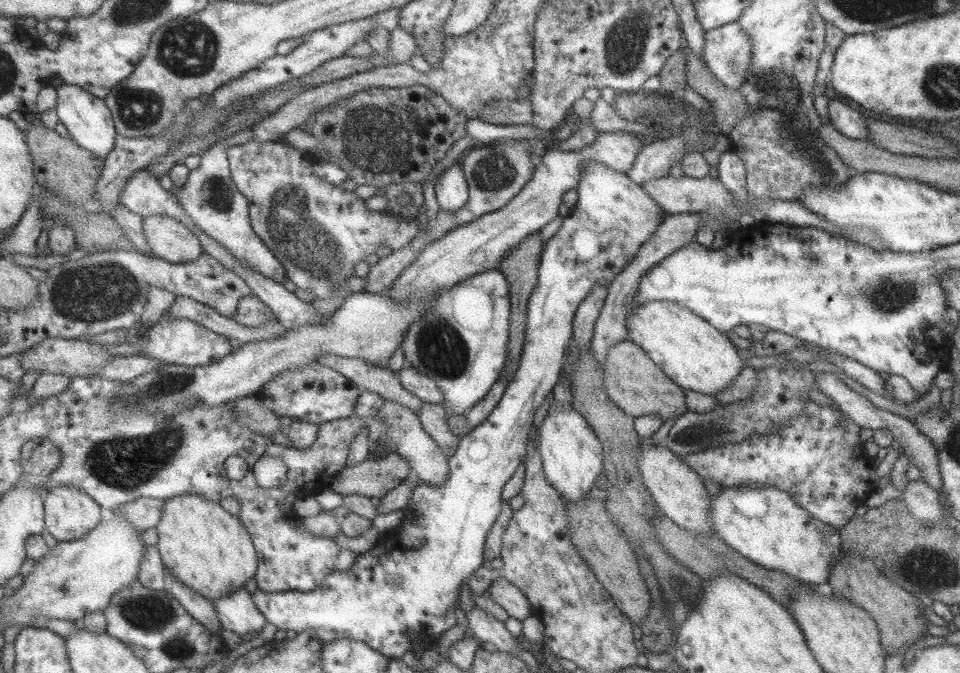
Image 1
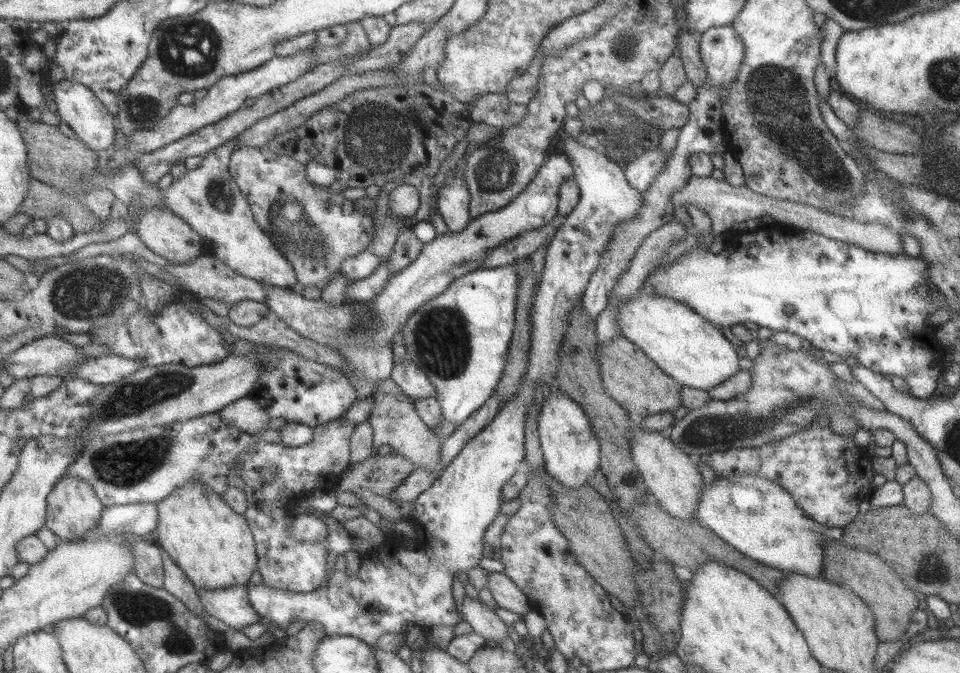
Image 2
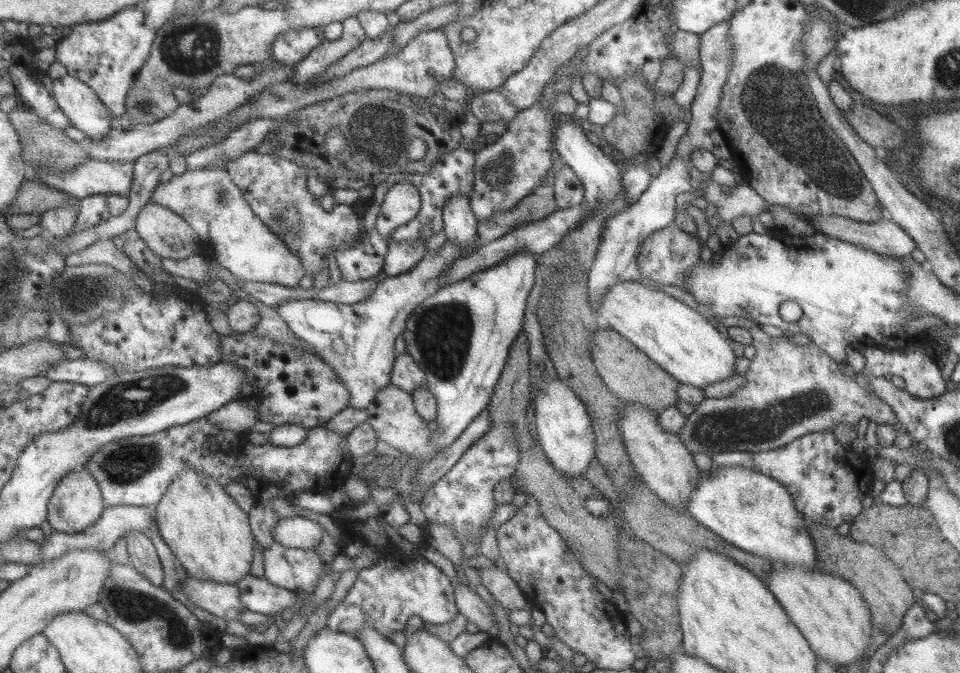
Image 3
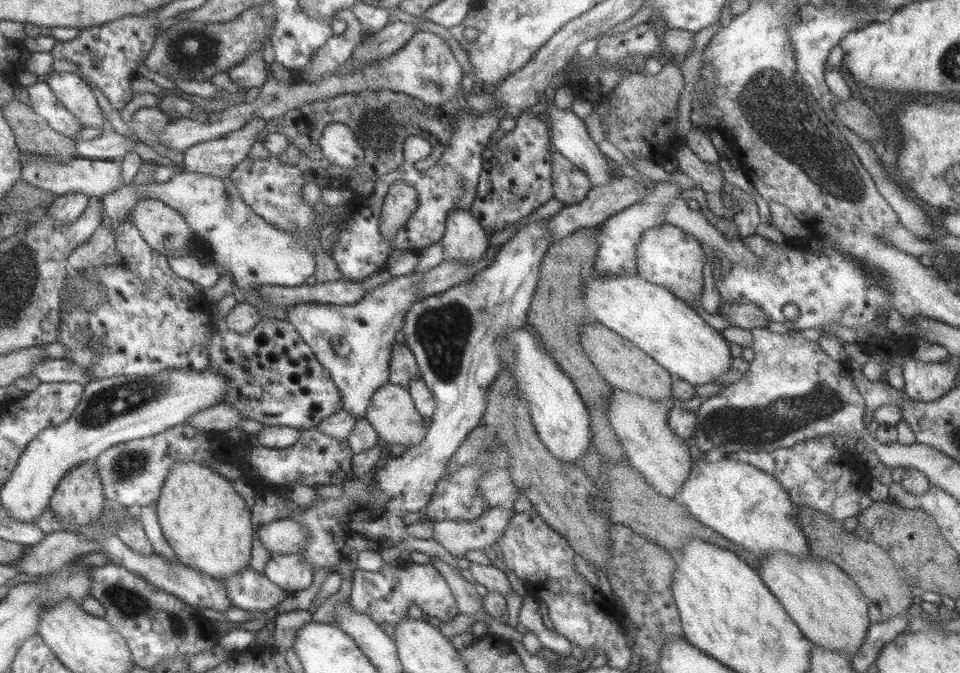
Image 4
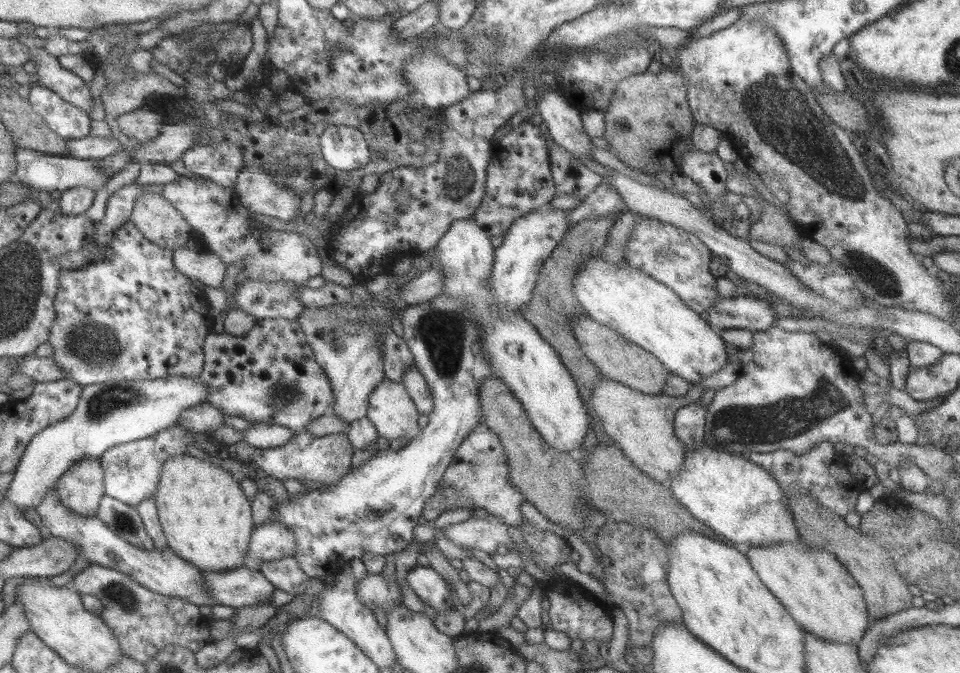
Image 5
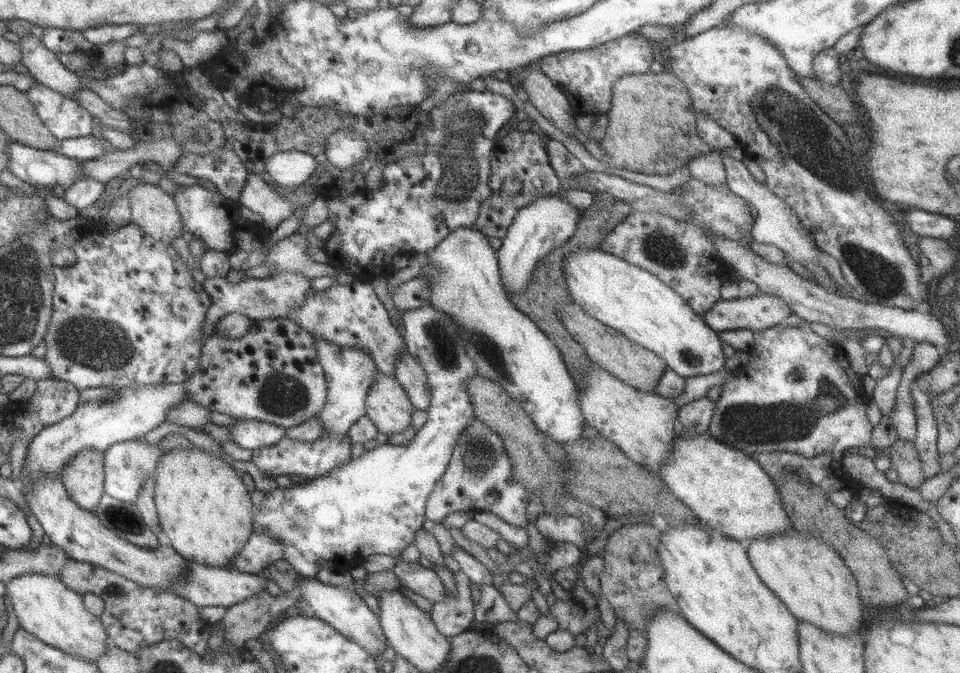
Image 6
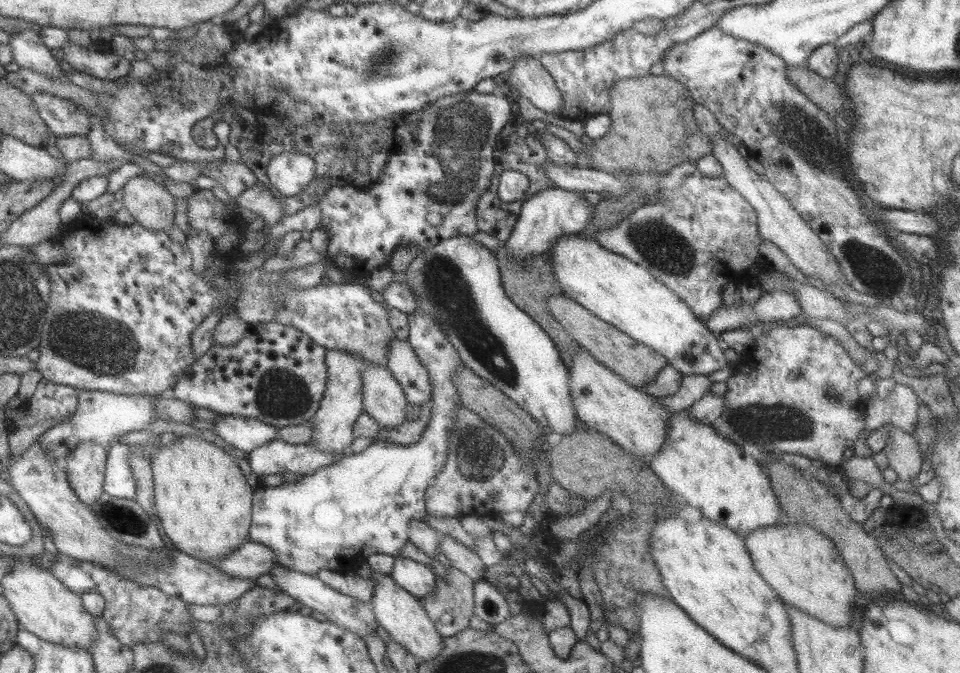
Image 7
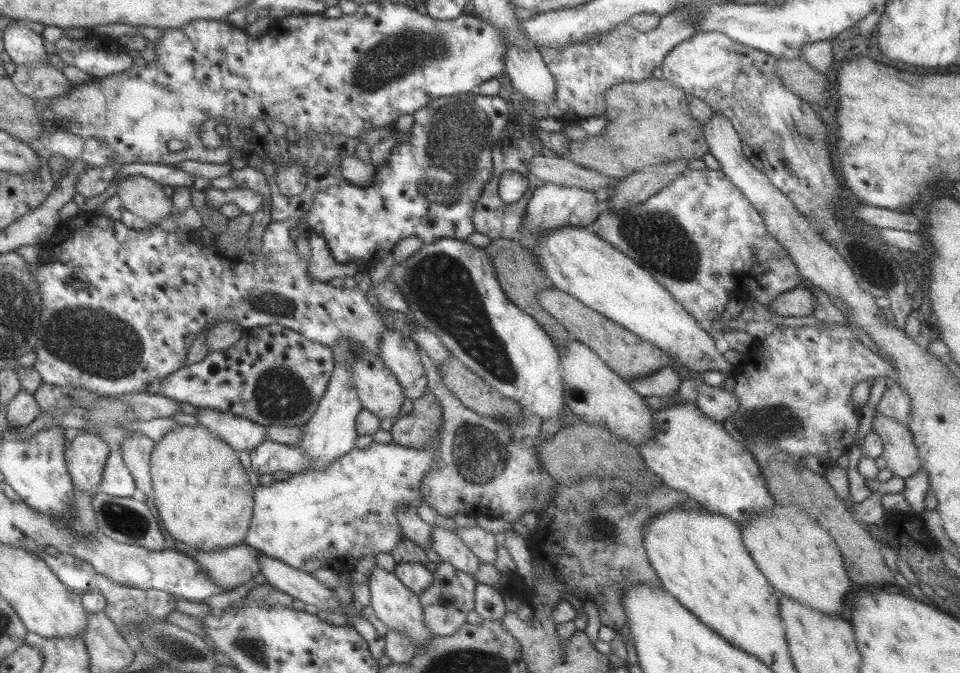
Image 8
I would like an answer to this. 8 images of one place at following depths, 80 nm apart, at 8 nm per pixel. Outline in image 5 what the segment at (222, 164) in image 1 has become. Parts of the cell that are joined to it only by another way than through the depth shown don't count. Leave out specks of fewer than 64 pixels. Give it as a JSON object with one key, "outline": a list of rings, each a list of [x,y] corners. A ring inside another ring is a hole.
{"outline":[[[179,175],[167,184],[131,183],[115,190],[105,203],[101,230],[107,228],[109,236],[114,235],[121,224],[131,216],[136,198],[146,193],[157,193],[165,197],[178,210],[190,226],[191,236],[197,234],[209,252],[221,258],[226,266],[241,258],[244,281],[265,283],[283,282],[304,285],[307,279],[320,275],[321,265],[314,245],[305,235],[289,231],[271,230],[259,223],[248,208],[235,197],[234,191],[219,186],[206,178],[195,180]]]}

